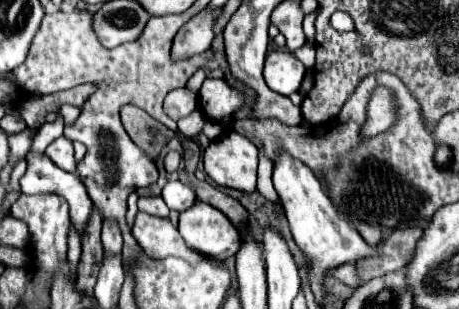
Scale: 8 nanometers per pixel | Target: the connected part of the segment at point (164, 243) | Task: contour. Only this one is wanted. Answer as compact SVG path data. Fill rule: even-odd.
M137 213L133 225L133 237L151 259L165 259L173 255L185 259L191 265L209 259L185 245L177 227L171 223L169 217L151 217L147 213Z

